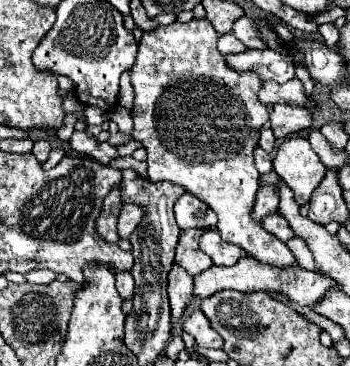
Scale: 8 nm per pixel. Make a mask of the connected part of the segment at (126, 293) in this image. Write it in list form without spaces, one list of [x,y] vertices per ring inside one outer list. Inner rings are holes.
[[[119,271],[117,273],[117,291],[123,299],[129,299],[133,297],[133,289],[135,289],[135,283],[133,283],[133,277],[131,277],[131,271]]]

